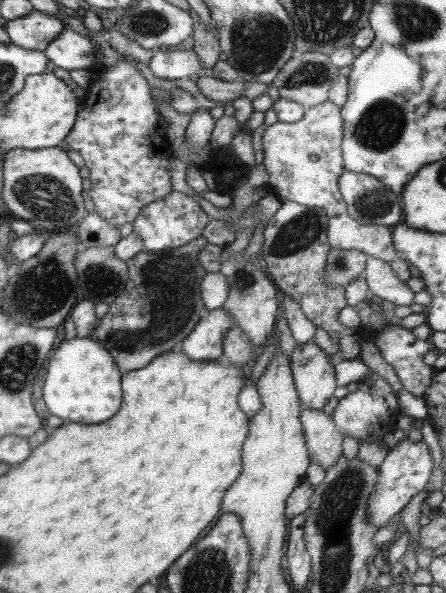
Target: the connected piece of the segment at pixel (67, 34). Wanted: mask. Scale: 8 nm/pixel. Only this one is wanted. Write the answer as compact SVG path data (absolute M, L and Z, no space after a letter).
M71 28L62 29L45 53L54 66L67 71L88 69L94 62L94 44L90 38Z

